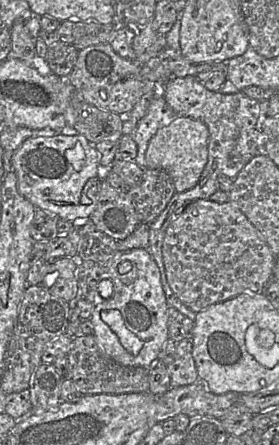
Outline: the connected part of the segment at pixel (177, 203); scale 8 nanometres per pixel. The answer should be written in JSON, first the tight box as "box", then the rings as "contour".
{"box":[149,75,262,320],"contour":[[[193,75],[171,78],[163,83],[164,98],[177,116],[185,116],[203,121],[209,130],[208,160],[198,183],[184,192],[176,192],[161,214],[149,224],[149,251],[161,274],[161,284],[167,304],[176,308],[183,316],[195,320],[196,313],[184,305],[174,294],[167,281],[162,256],[162,245],[170,223],[193,201],[208,199],[218,189],[217,178],[225,175],[235,179],[243,167],[256,155],[259,149],[255,143],[255,129],[262,124],[260,102],[248,97],[241,91],[233,94],[206,89]]]}

